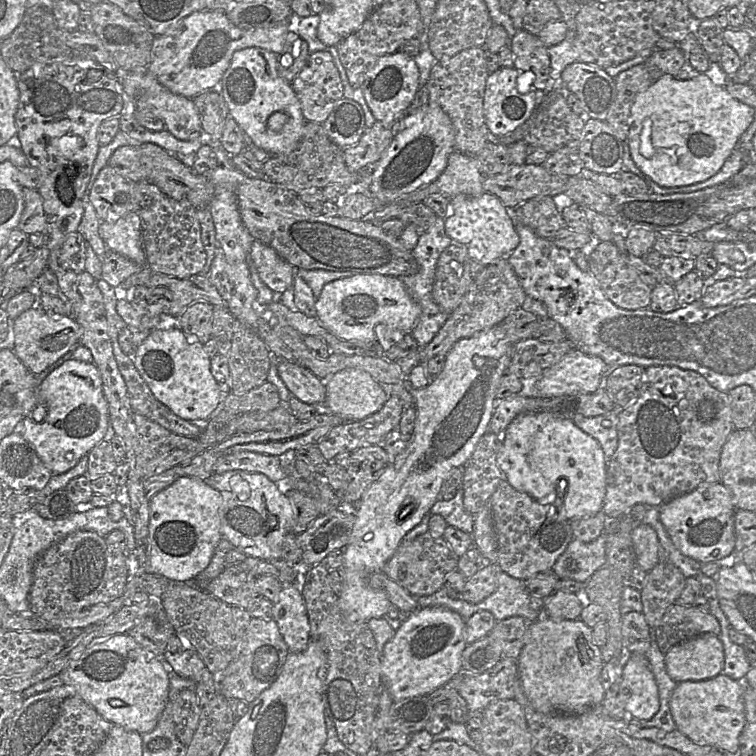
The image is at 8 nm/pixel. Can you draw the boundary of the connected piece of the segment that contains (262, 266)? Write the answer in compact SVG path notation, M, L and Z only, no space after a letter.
M254 239L250 256L261 281L273 292L282 293L292 287L295 268L273 248Z

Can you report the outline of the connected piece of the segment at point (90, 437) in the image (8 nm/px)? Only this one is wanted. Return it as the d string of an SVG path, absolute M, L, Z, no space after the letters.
M71 358L56 366L37 389L37 401L46 409L41 422L27 416L14 432L21 434L53 474L72 469L102 439L109 427L109 406L105 398L99 369L93 362Z

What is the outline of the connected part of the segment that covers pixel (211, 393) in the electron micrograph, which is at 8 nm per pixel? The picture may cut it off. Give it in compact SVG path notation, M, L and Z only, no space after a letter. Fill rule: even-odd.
M153 329L133 353L134 364L157 400L167 406L178 417L193 421L207 420L224 400L210 368L210 357L198 340L187 336L182 329Z

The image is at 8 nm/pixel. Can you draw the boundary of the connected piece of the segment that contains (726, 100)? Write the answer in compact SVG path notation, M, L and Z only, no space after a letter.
M700 73L689 80L682 80L672 75L664 75L635 96L629 116L629 147L631 157L643 173L662 187L679 187L703 182L714 176L722 168L735 149L740 137L754 120L754 114L755 110L753 107L738 101L725 87L715 84L706 73Z

